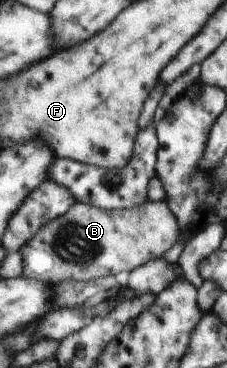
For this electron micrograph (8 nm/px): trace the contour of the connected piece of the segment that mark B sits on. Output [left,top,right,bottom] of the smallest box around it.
[19,201,180,284]

